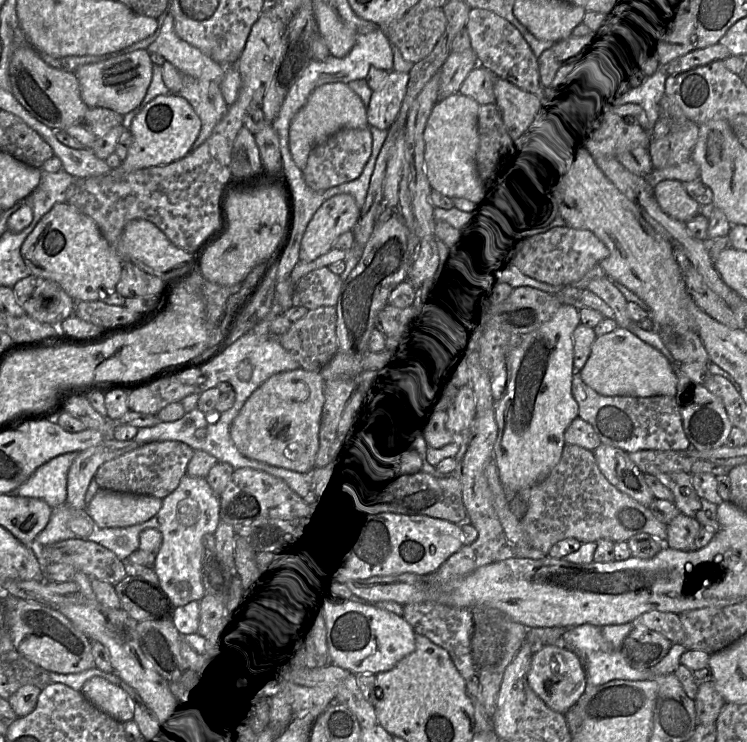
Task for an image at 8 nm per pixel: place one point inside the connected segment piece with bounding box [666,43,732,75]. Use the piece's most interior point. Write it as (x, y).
(698, 57)

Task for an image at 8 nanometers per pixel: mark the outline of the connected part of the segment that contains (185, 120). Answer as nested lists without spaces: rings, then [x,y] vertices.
[[[177,94],[157,96],[133,119],[129,128],[133,142],[128,156],[118,168],[112,169],[108,174],[121,177],[140,169],[166,166],[186,157],[191,152],[201,127],[200,117],[185,98]]]

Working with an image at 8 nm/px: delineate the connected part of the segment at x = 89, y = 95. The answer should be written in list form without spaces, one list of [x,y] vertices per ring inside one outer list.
[[[144,49],[125,53],[98,63],[86,64],[76,70],[80,95],[89,108],[107,108],[121,115],[138,107],[152,81],[154,63]]]

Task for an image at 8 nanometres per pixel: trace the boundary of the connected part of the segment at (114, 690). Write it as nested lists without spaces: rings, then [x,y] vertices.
[[[102,677],[87,680],[82,695],[96,708],[122,723],[134,720],[134,703],[119,686]]]

